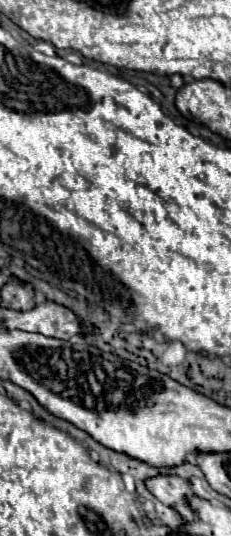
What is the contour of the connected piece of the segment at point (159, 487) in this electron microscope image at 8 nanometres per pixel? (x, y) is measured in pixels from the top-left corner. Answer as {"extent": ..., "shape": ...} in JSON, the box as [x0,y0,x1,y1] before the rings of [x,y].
{"extent":[144,475,192,505],"shape":[[[156,475],[144,481],[146,489],[164,505],[184,505],[184,497],[192,493],[188,481],[178,475]]]}

